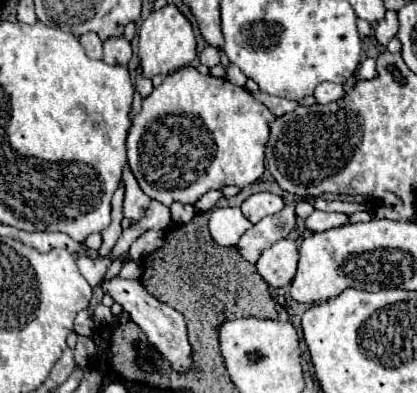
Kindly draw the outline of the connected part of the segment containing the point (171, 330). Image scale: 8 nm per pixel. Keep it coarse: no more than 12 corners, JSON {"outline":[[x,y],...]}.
{"outline":[[103,281],[173,371],[193,369],[185,319],[139,281]]}

